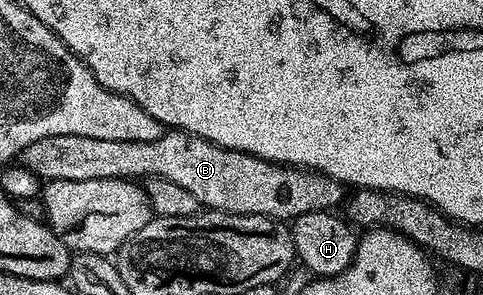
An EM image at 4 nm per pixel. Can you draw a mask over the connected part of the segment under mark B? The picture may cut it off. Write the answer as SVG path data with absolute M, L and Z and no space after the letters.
M176 129L166 130L165 135L155 141L99 141L99 137L74 135L39 137L39 141L27 145L27 149L21 151L19 163L20 166L31 169L31 173L38 175L45 183L100 179L144 181L150 177L163 177L167 181L175 181L175 185L180 185L182 189L187 189L187 193L198 199L202 208L226 211L232 215L266 215L267 218L278 221L292 221L303 213L340 208L347 195L346 188L339 181L321 174L320 171L272 163L263 157L220 147L203 137L188 135L186 131Z

